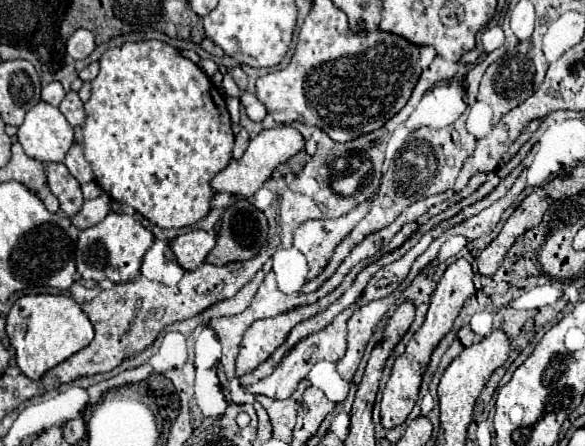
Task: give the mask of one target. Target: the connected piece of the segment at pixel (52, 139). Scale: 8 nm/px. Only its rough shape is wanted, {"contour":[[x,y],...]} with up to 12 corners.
{"contour":[[39,102],[17,140],[43,164],[63,162],[73,126],[59,108]]}

